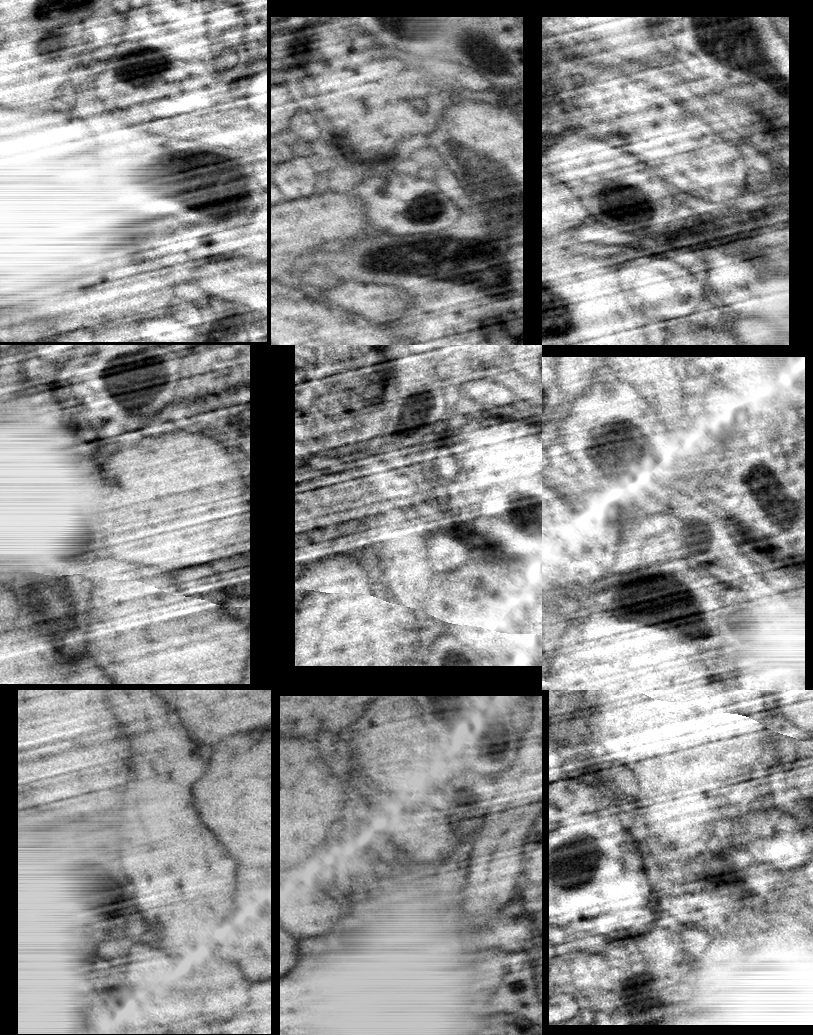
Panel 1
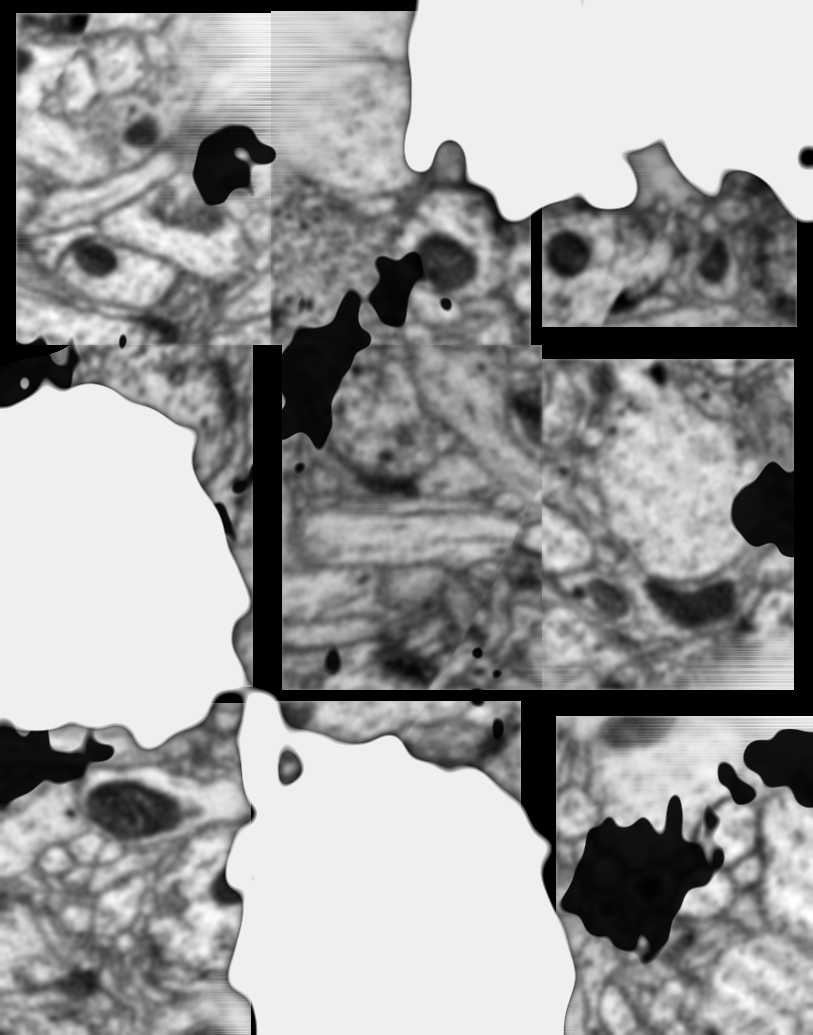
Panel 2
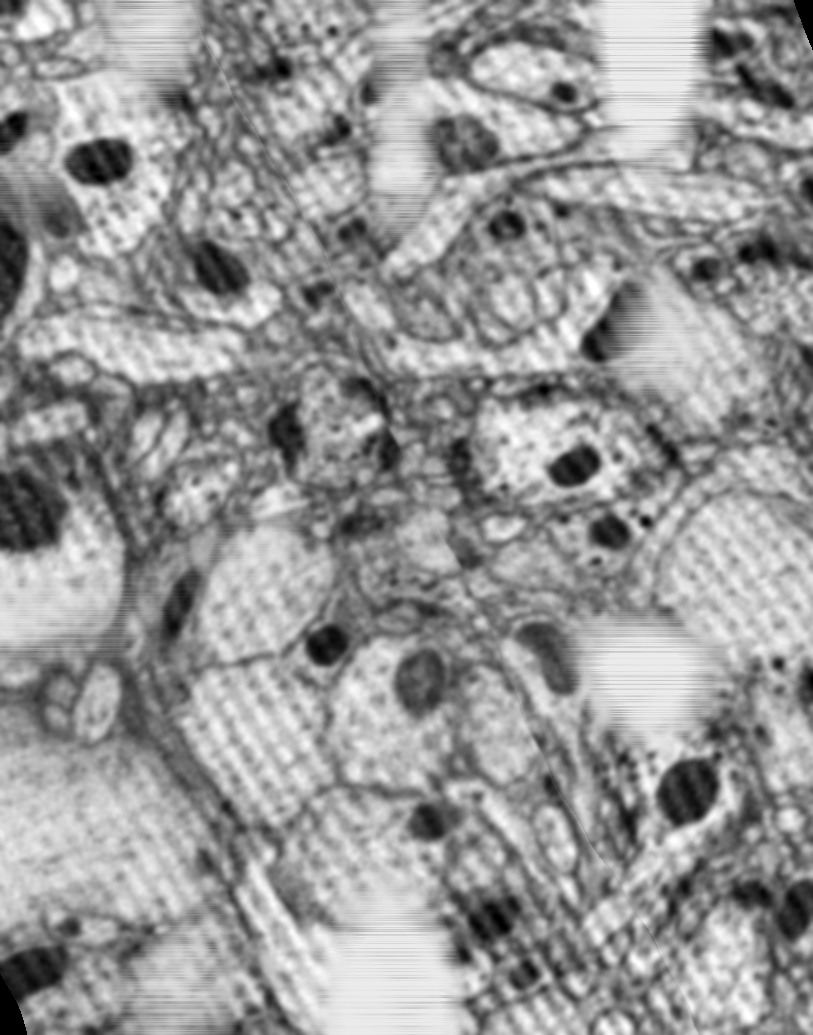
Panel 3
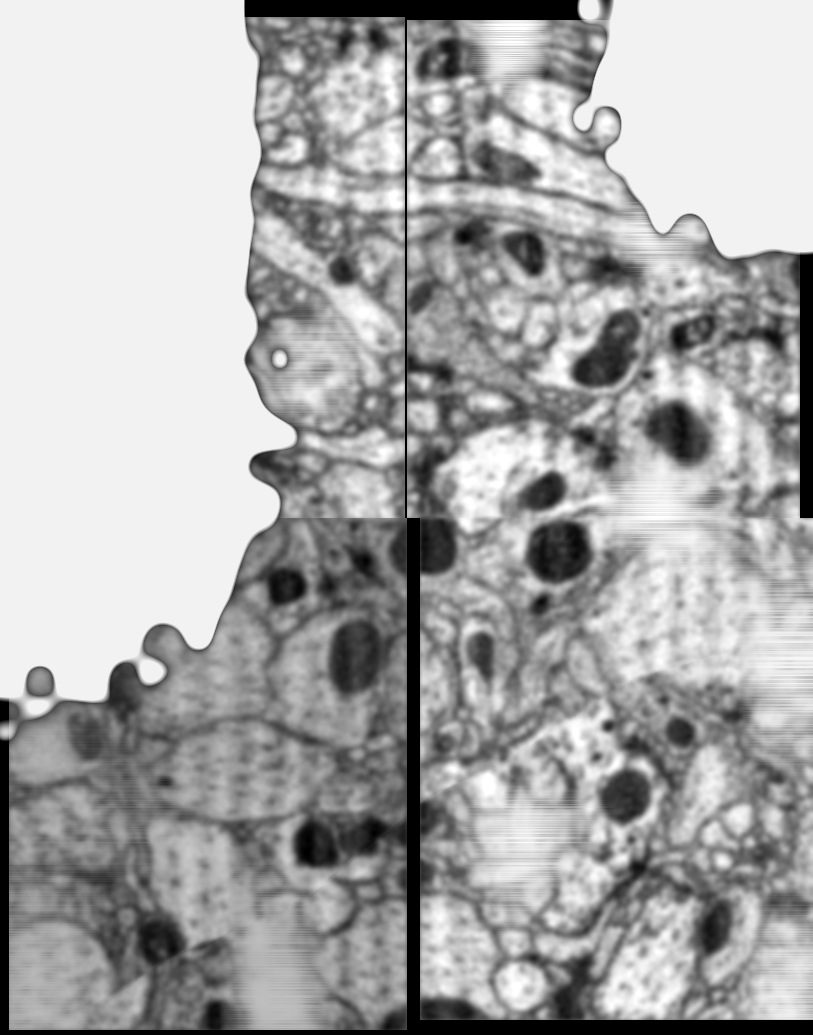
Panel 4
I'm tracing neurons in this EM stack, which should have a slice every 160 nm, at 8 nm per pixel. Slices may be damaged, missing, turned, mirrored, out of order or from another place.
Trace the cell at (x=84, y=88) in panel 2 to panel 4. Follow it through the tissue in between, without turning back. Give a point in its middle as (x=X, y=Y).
(x=542, y=325)

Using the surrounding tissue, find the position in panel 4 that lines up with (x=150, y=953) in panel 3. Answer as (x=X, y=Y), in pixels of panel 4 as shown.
(x=30, y=813)

